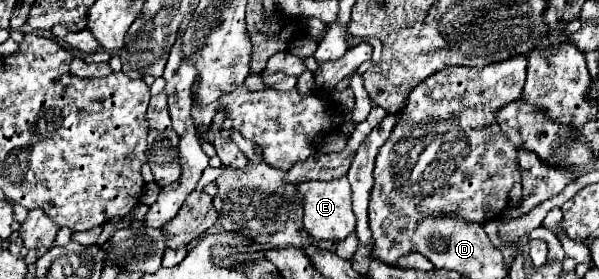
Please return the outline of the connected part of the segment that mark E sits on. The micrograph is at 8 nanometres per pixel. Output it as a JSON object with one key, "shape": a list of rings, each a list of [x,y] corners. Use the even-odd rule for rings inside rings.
{"shape":[[[348,178],[330,182],[308,180],[298,184],[298,194],[304,198],[304,228],[314,240],[344,240],[356,228],[356,216],[352,212],[352,190]]]}

